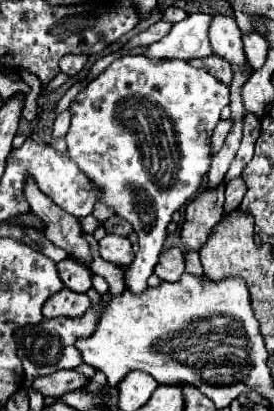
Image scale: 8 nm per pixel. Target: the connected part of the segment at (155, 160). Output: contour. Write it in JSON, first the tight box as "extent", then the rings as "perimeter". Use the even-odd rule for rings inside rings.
{"extent":[65,54,229,294],"perimeter":[[[137,54],[137,56],[125,56],[125,58],[115,60],[105,72],[101,72],[95,80],[91,80],[89,86],[85,90],[81,90],[77,94],[77,98],[71,102],[71,106],[69,106],[71,108],[71,128],[69,128],[67,136],[65,136],[69,156],[103,190],[101,202],[113,206],[115,208],[115,214],[119,214],[121,218],[131,220],[133,230],[139,236],[139,252],[135,254],[135,260],[125,270],[125,286],[127,286],[127,290],[131,290],[131,294],[141,294],[141,292],[145,292],[149,288],[147,278],[153,274],[153,268],[155,268],[155,264],[159,260],[159,254],[163,250],[163,242],[165,242],[165,236],[167,236],[165,234],[167,232],[167,224],[171,222],[173,212],[177,208],[181,208],[199,190],[203,176],[209,172],[209,164],[211,164],[211,144],[209,144],[209,138],[213,134],[215,124],[219,122],[221,110],[227,104],[229,104],[229,88],[223,86],[219,80],[215,80],[211,74],[207,74],[203,68],[193,68],[191,64],[187,64],[183,60],[159,60],[159,62],[153,62],[153,60],[147,60],[141,54]]]}

